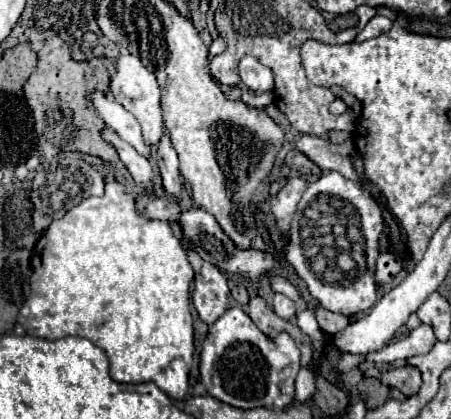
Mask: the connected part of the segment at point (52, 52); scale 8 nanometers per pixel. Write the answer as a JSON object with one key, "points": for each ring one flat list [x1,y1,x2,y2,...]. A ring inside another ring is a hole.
{"points":[[54,35,44,41,42,49,38,51,38,65,24,85,24,97,34,113,36,135,40,139,52,143,60,151,80,151,86,155,96,155,108,163,114,163,116,167,122,167,116,149,102,139,102,129,106,127,106,123,98,117,90,101,90,95,94,91,110,91,110,80,115,74,114,63,107,58,102,59,92,57,84,63,78,63,70,57,68,45]]}

